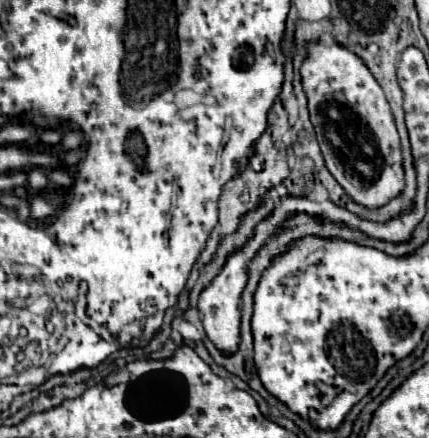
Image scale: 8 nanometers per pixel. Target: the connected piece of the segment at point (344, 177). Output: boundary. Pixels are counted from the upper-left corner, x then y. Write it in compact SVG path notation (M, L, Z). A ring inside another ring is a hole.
M311 42L307 44L307 58L301 64L301 84L303 92L309 102L309 116L311 124L317 132L317 142L321 148L321 154L325 158L325 164L329 172L335 176L335 180L347 190L347 194L367 208L377 208L389 202L393 196L401 194L403 190L403 164L401 164L401 146L399 146L399 134L393 122L393 114L389 108L389 102L365 66L365 62L349 52L339 42Z

